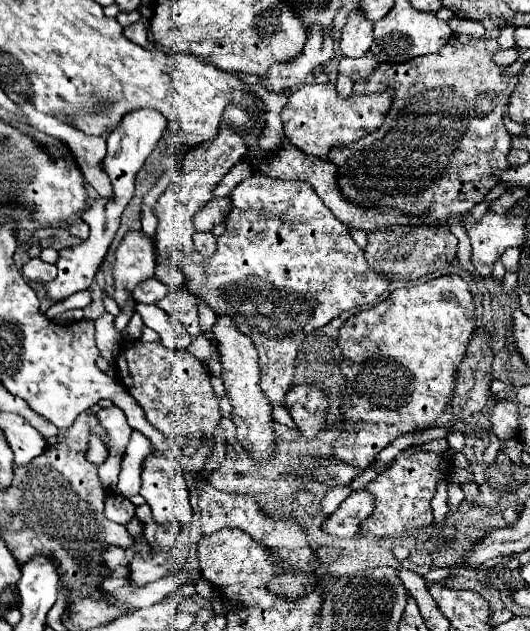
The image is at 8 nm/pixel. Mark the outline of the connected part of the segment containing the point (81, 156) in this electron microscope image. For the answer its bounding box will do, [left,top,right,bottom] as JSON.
[21,104,111,198]

